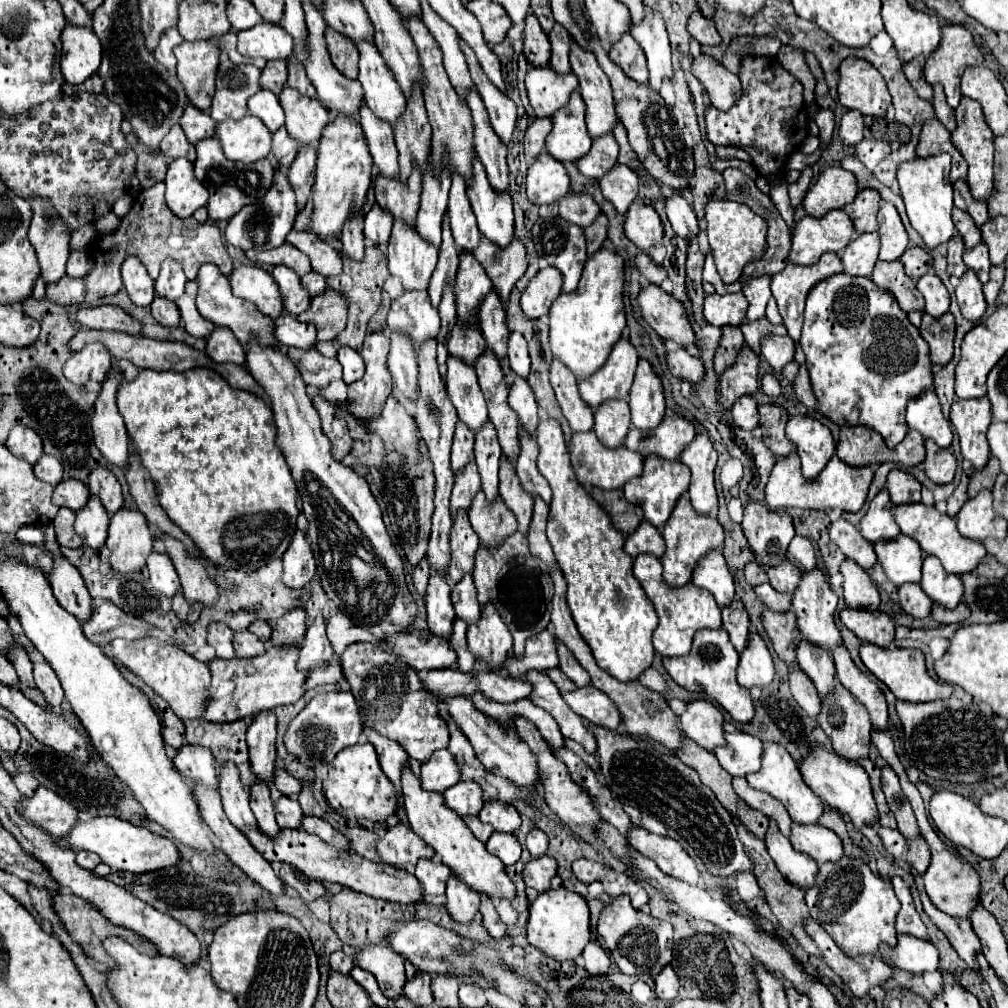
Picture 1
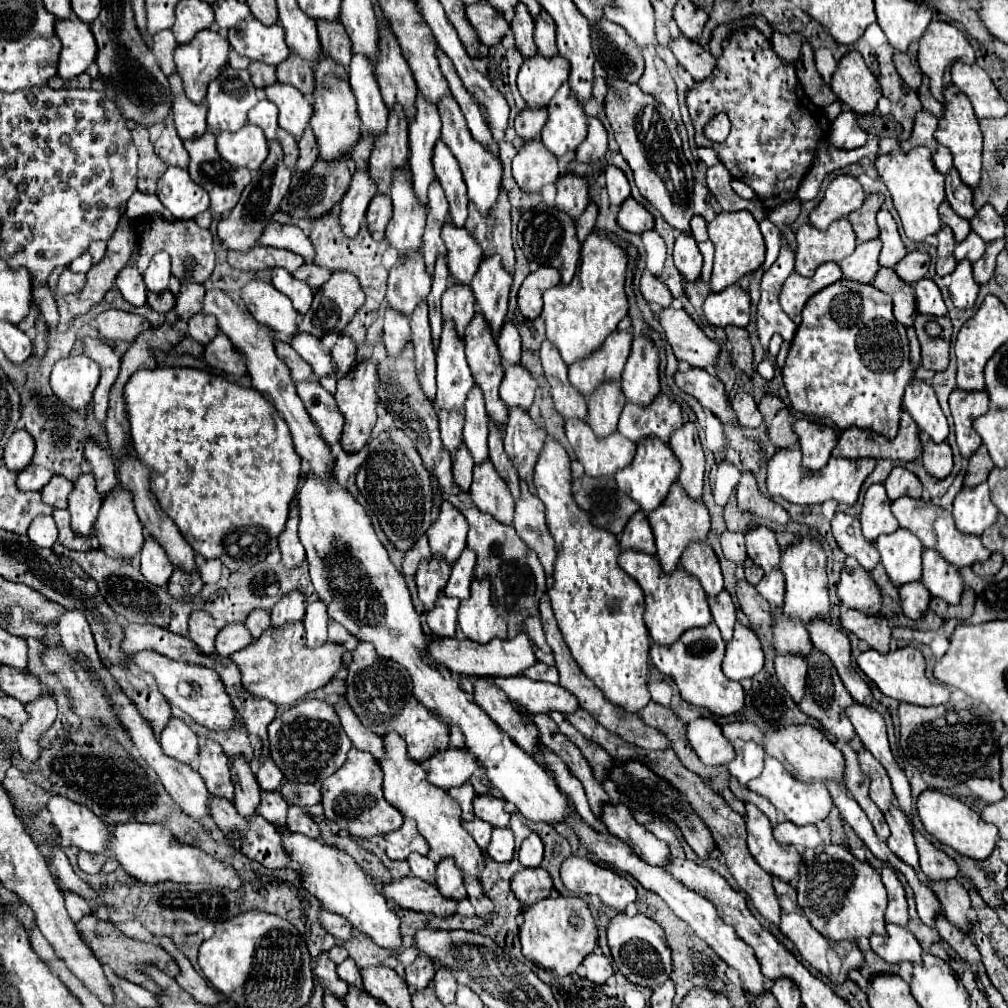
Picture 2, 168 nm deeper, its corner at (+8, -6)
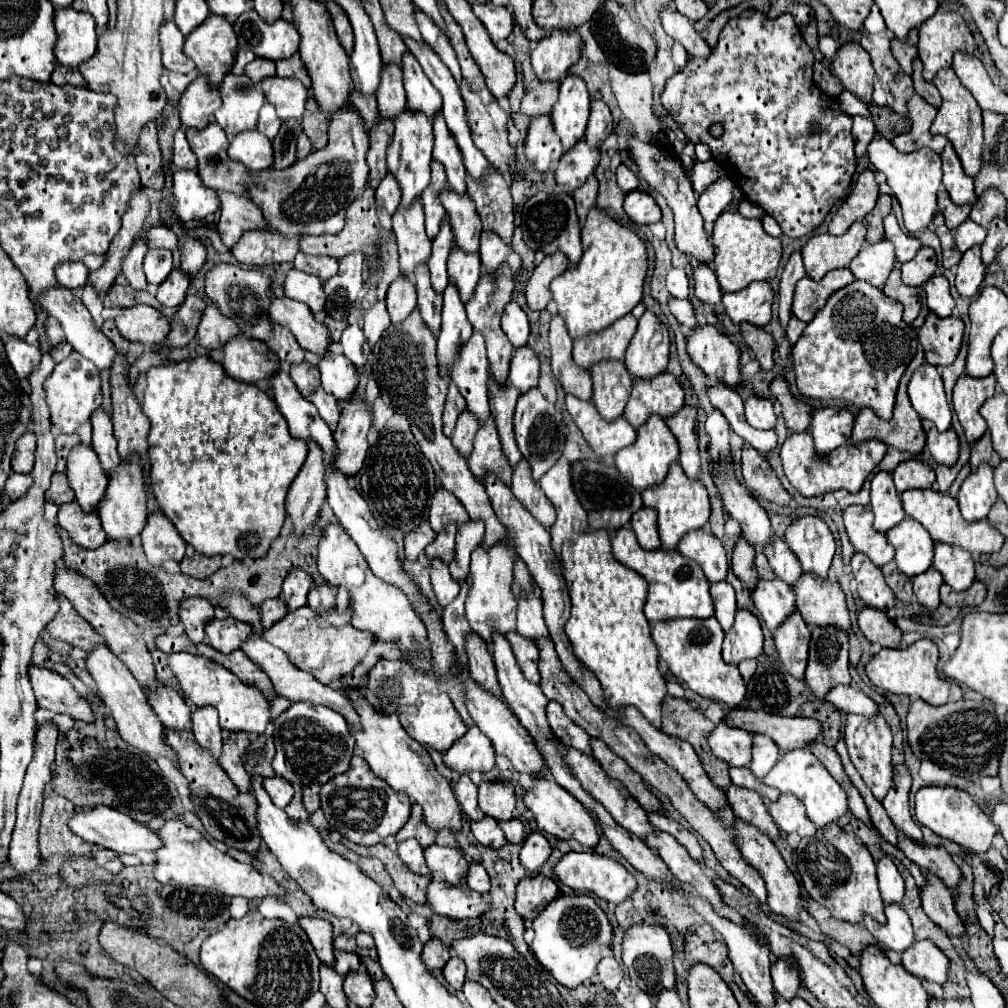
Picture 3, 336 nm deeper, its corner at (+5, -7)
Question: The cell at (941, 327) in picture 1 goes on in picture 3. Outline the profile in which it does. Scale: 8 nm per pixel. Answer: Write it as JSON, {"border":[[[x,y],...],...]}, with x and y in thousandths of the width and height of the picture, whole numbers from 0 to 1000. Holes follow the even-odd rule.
{"border":[[[922,311],[910,332],[918,346],[918,358],[928,364],[939,364],[951,350],[955,336],[955,318],[949,314],[934,316]]]}

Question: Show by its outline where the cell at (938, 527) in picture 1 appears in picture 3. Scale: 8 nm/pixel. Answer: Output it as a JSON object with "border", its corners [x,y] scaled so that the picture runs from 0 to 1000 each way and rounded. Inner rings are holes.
{"border":[[[920,485],[920,487],[898,487],[894,489],[894,497],[896,497],[896,505],[900,509],[900,513],[912,517],[922,529],[926,537],[934,537],[939,541],[947,541],[953,543],[957,547],[961,547],[967,555],[975,549],[987,549],[993,545],[995,537],[993,531],[989,531],[989,527],[985,527],[985,523],[981,523],[981,517],[973,517],[973,519],[957,519],[957,515],[953,515],[949,497],[941,491],[936,491],[932,487]]]}

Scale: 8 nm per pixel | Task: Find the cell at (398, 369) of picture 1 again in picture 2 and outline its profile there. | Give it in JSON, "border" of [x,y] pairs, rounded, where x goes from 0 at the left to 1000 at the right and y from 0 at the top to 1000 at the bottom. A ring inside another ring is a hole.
{"border":[[[383,304],[383,308],[381,308],[381,339],[383,339],[385,349],[389,353],[397,351],[405,337],[407,337],[407,315],[403,315]]]}

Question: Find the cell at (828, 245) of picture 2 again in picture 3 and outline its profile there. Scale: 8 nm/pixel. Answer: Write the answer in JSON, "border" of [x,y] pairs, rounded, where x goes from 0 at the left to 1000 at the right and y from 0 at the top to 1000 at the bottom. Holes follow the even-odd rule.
{"border":[[[848,219],[834,235],[824,231],[807,233],[795,247],[801,275],[814,279],[820,269],[840,265],[844,257],[854,249],[856,241],[858,223],[854,219]]]}

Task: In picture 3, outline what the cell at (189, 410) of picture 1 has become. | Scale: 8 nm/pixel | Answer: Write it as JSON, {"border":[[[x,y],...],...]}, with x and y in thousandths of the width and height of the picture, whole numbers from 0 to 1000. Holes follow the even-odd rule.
{"border":[[[193,354],[188,358],[180,358],[180,360],[168,360],[164,364],[152,364],[152,368],[146,368],[146,376],[144,376],[144,388],[142,388],[142,410],[146,412],[148,420],[150,420],[150,428],[148,428],[148,459],[150,459],[150,479],[152,479],[152,491],[160,503],[160,507],[168,513],[168,517],[176,523],[178,531],[193,543],[195,549],[199,551],[229,551],[235,557],[241,555],[259,555],[265,551],[267,541],[273,533],[277,533],[277,527],[283,519],[283,491],[287,487],[287,481],[291,479],[291,475],[295,473],[303,453],[305,453],[305,439],[295,439],[285,424],[283,424],[283,416],[279,416],[279,410],[275,408],[275,402],[271,400],[271,396],[255,386],[253,382],[245,382],[241,378],[233,378],[227,372],[223,372],[221,364],[213,358],[209,358],[207,354]]]}

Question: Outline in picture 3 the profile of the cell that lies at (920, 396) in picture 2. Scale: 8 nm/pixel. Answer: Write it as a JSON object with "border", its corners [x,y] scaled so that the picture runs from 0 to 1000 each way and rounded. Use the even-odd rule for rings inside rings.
{"border":[[[916,360],[902,378],[902,396],[914,416],[922,416],[936,430],[943,424],[943,408],[930,364]]]}

